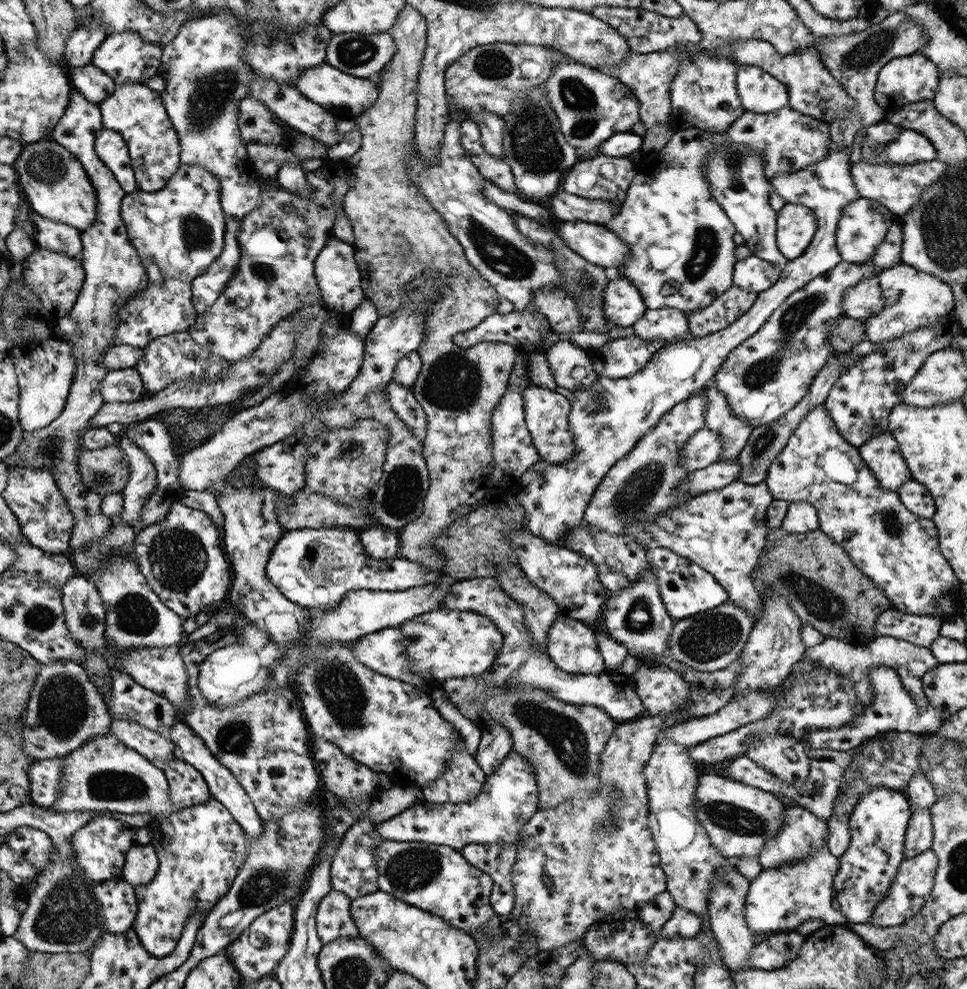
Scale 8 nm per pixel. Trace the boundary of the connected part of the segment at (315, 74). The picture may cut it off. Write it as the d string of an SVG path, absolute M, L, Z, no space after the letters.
M326 62L305 70L297 78L295 88L308 97L310 101L322 105L338 117L341 116L343 120L354 120L358 115L362 115L375 104L379 96L379 88L372 82L372 78L364 79L352 76Z

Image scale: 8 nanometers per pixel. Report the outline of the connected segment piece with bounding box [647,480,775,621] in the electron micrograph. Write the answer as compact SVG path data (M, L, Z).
M738 480L653 516L647 522L647 529L652 535L653 546L669 548L694 561L724 587L729 602L759 621L763 613L763 598L752 583L751 573L766 544L767 512L774 499L765 481L749 485Z

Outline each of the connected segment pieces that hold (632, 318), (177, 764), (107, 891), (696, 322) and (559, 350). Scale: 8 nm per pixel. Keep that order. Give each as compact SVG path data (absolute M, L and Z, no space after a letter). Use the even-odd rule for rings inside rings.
M624 277L608 280L604 289L604 314L620 327L632 327L648 309L638 289Z
M177 757L168 760L163 770L170 782L170 801L176 807L195 806L210 800L211 793L205 785L205 777L194 765Z
M119 876L94 884L93 894L99 904L101 927L104 933L121 933L132 927L138 910L134 886Z
M732 285L710 306L688 315L689 337L703 338L727 328L754 306L758 295Z
M558 340L544 356L557 386L576 392L598 382L590 353L568 340Z

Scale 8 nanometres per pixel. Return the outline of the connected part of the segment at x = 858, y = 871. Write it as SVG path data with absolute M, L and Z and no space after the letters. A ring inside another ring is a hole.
M874 788L852 810L849 822L850 843L839 859L839 869L833 880L833 898L840 904L839 912L848 922L868 923L871 914L888 892L900 863L904 861L906 829L911 807L902 791Z

